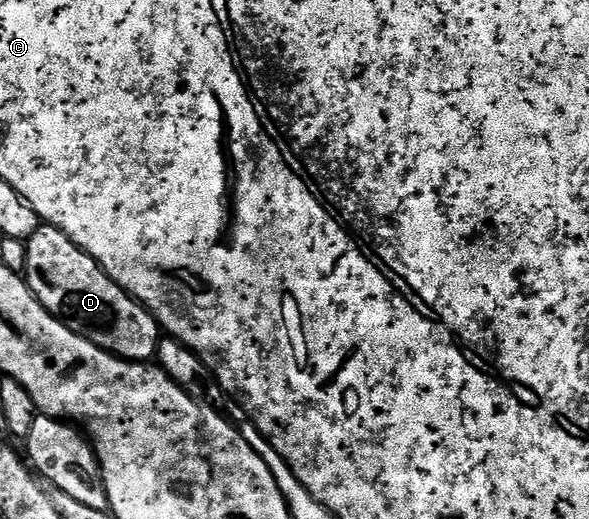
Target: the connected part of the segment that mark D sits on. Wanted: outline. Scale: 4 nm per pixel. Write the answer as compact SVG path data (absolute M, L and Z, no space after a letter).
M43 223L26 241L24 279L50 313L106 352L135 362L150 362L157 357L160 325L153 314L53 224Z

